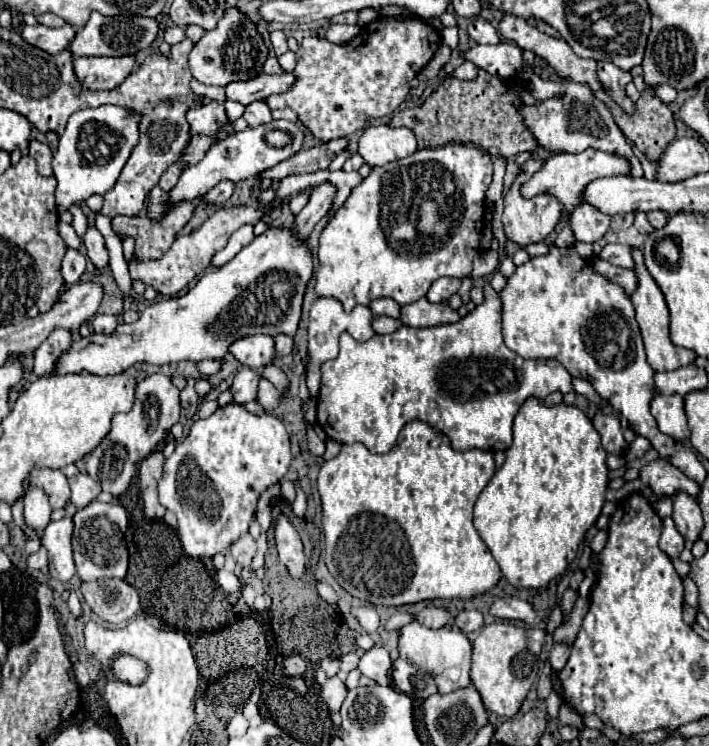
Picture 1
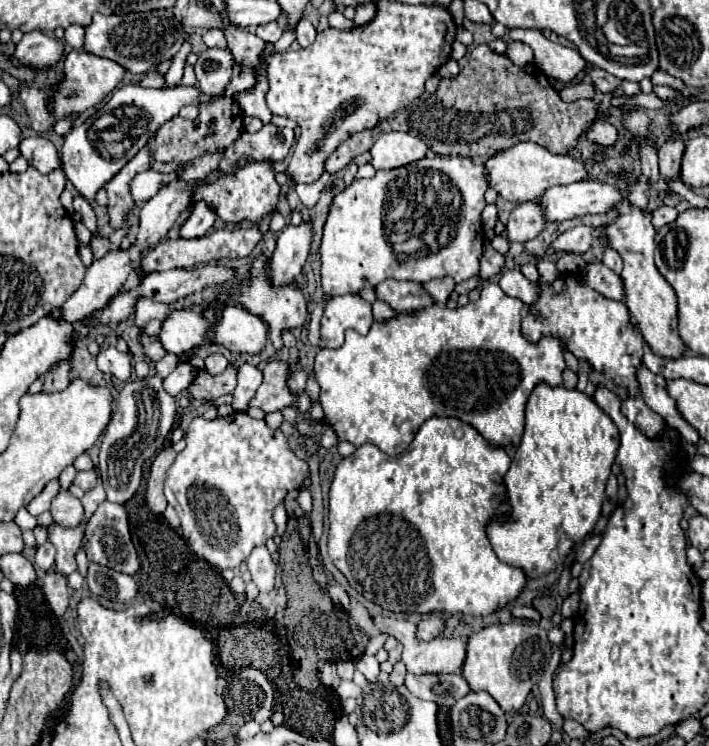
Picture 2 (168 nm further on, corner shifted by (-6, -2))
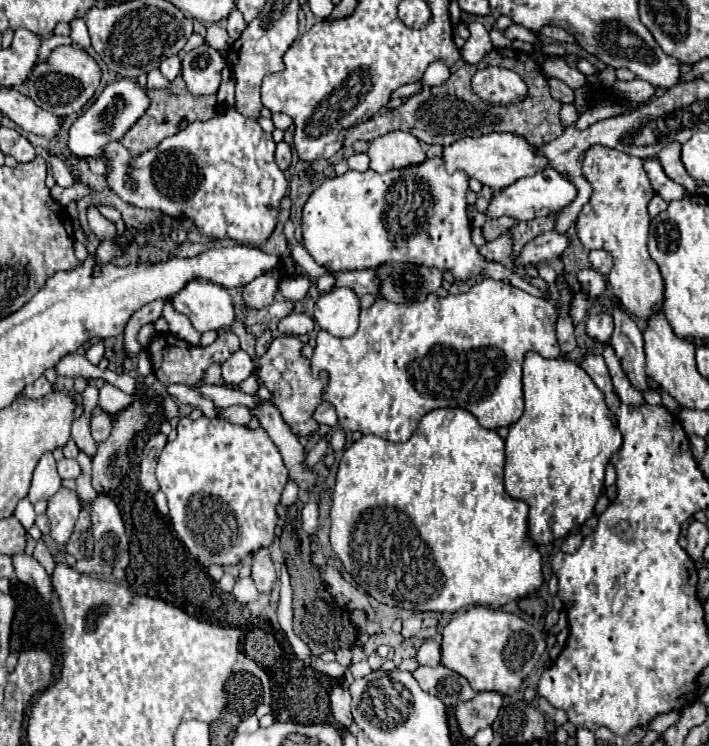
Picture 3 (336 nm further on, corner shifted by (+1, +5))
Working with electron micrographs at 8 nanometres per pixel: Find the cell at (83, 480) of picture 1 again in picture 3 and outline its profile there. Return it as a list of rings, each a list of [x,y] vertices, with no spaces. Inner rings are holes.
[[[63,458],[61,462],[57,462],[57,470],[59,470],[59,476],[63,480],[67,480],[67,478],[77,480],[79,474],[81,474],[81,466],[77,464],[77,460],[67,460],[67,458]]]

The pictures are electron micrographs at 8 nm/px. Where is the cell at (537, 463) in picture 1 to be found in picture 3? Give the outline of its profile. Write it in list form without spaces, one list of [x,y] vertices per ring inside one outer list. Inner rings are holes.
[[[529,352],[523,364],[523,396],[523,416],[509,428],[505,440],[505,490],[529,506],[529,540],[535,546],[543,546],[577,530],[593,514],[593,506],[603,490],[605,466],[621,446],[621,432],[617,432],[617,420],[613,412],[609,412],[599,388],[583,368],[567,358],[545,360],[543,356]],[[551,514],[555,516],[553,530],[547,526]]]

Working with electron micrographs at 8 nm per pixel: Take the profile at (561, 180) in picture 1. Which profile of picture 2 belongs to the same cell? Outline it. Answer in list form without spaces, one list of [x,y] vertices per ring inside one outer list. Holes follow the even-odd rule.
[[[520,141],[510,149],[498,151],[488,161],[484,161],[484,173],[488,175],[488,185],[496,189],[502,199],[518,203],[536,201],[548,187],[586,179],[586,169],[582,163],[570,155],[552,155],[548,149],[532,141]]]

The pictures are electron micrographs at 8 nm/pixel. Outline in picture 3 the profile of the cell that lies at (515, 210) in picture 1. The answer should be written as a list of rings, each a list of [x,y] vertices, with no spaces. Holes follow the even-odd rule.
[[[511,216],[489,218],[489,220],[485,222],[485,226],[483,226],[483,236],[485,236],[485,240],[495,240],[495,238],[507,234],[509,230],[513,230],[517,224],[519,224],[519,222],[517,222],[515,218],[511,218]]]

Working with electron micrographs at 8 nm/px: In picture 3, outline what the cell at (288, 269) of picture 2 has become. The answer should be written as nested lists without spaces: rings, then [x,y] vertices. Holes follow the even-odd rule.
[[[269,270],[267,274],[249,282],[243,288],[243,298],[245,298],[247,306],[253,306],[253,308],[269,306],[273,302],[275,292],[277,292],[277,282],[279,282],[279,272],[277,270]]]

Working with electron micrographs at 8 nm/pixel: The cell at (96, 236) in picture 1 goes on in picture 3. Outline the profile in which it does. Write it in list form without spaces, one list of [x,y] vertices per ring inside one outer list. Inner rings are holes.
[[[51,158],[51,174],[55,178],[55,182],[61,186],[61,188],[71,188],[75,184],[75,178],[73,174],[69,172],[69,168],[59,160],[59,158]]]

